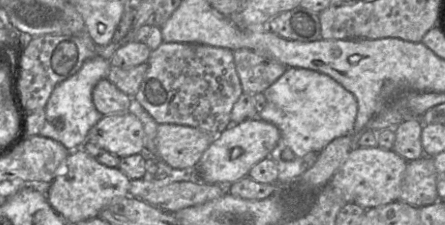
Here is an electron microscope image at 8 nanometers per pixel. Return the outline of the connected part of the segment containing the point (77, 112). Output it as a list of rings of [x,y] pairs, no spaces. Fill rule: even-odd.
[[[95,56],[87,60],[76,74],[59,83],[44,108],[46,122],[39,135],[61,143],[69,151],[82,148],[87,142],[90,129],[104,116],[95,108],[92,92],[100,80],[107,78],[110,67],[109,60]],[[54,119],[63,122],[62,129],[56,129],[53,126]]]

